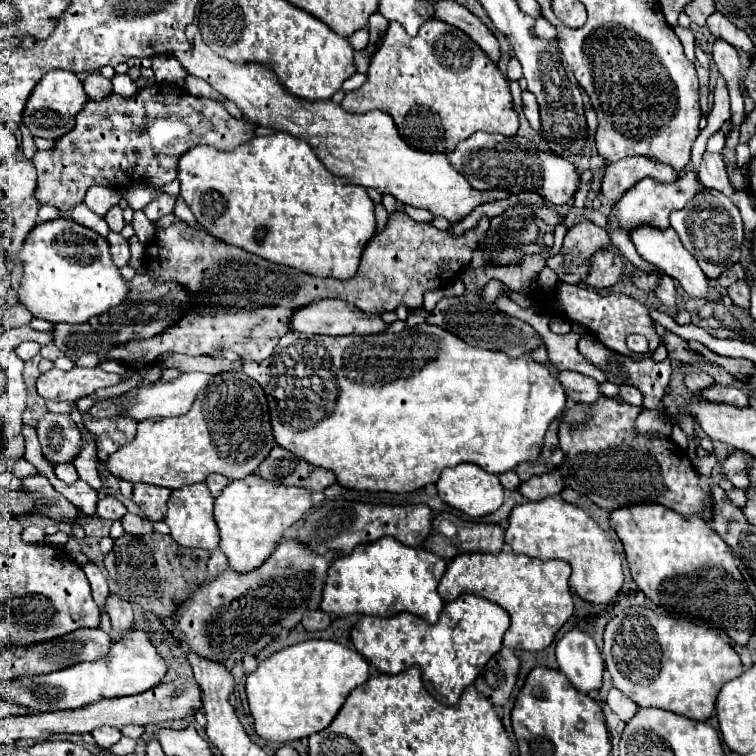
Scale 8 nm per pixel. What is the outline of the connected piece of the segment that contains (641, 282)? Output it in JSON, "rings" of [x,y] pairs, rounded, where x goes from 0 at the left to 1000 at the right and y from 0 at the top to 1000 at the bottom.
{"rings":[[[841,357],[839,362],[833,362],[833,370],[847,381],[847,384],[868,384],[870,373],[873,373],[873,362],[854,362],[849,357]]]}

